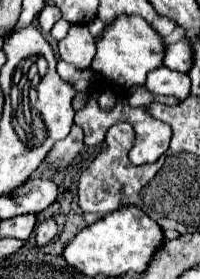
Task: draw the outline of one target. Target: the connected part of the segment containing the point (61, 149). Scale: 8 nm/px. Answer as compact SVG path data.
M74 125L72 131L70 131L70 135L66 139L58 141L52 147L52 151L46 157L46 163L52 169L62 169L64 165L68 165L80 153L82 145L84 145L84 133L82 133L82 129L78 125Z

